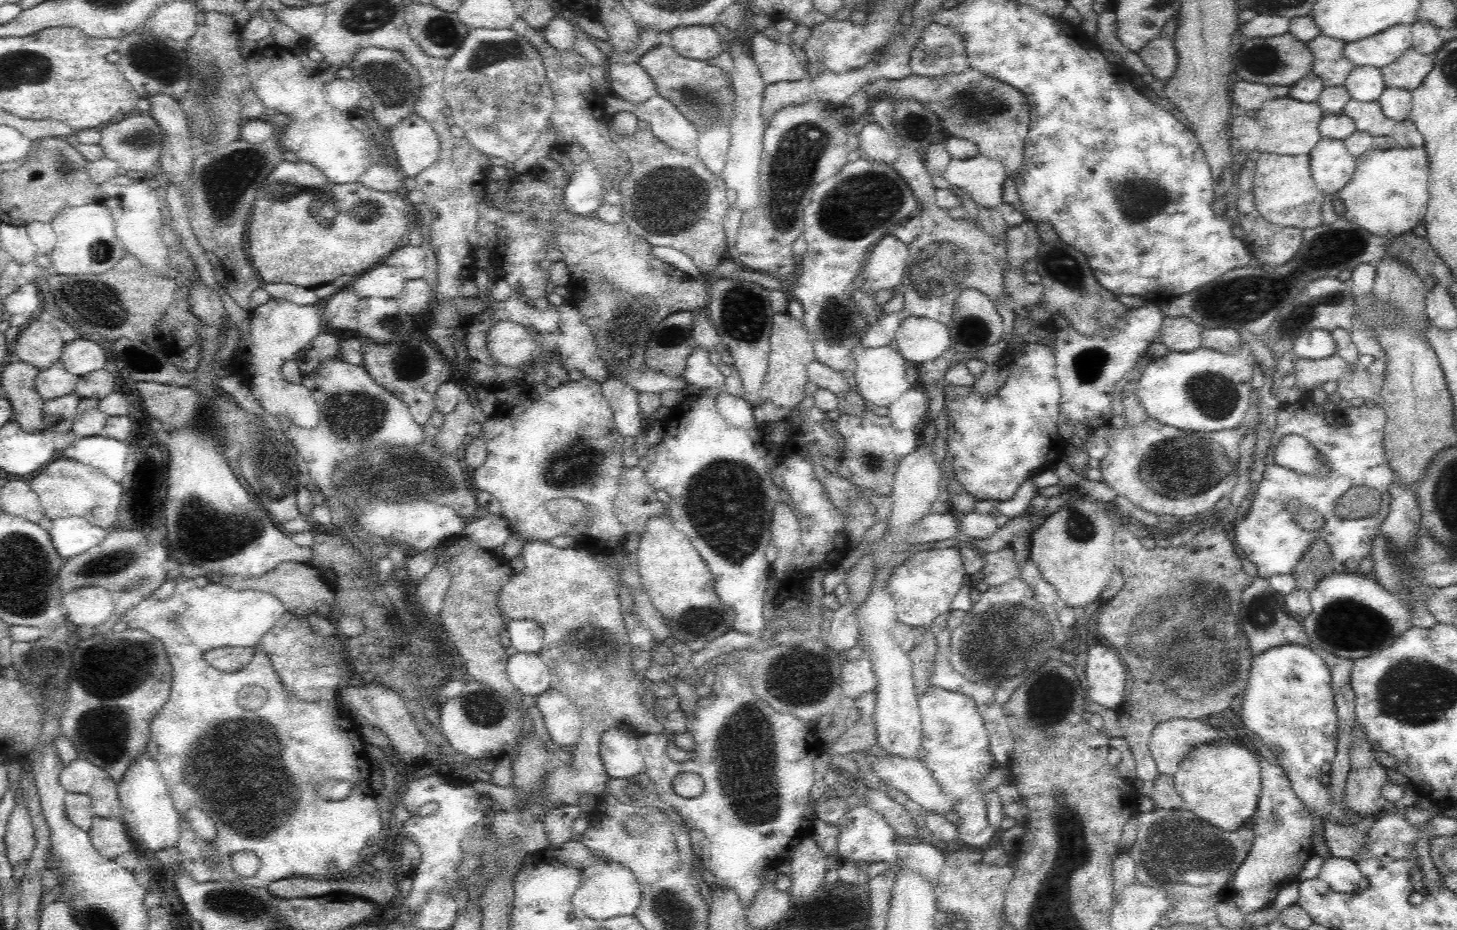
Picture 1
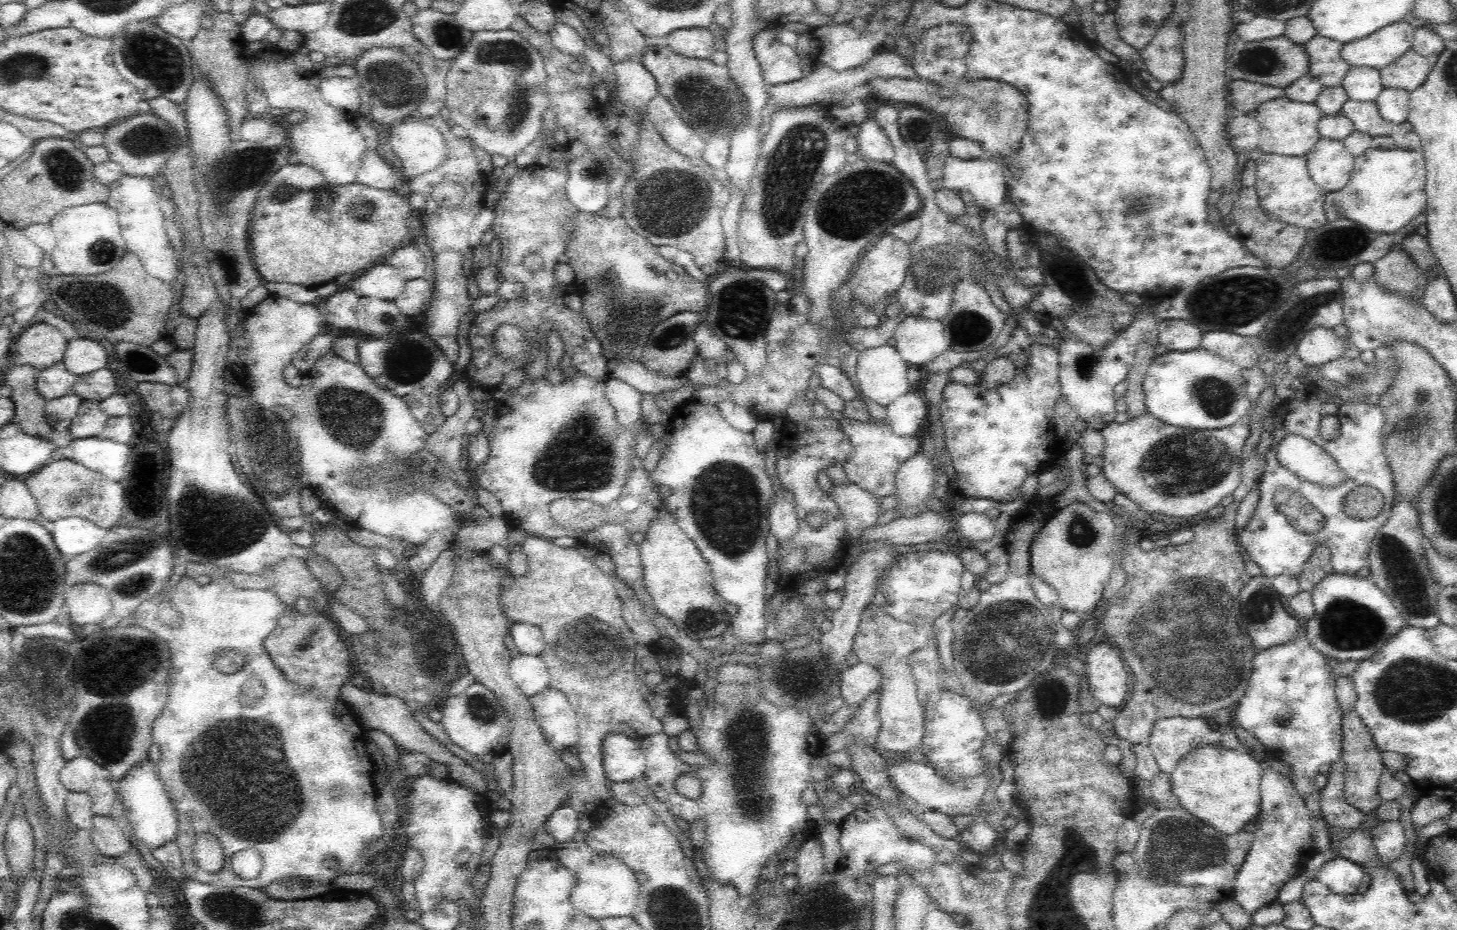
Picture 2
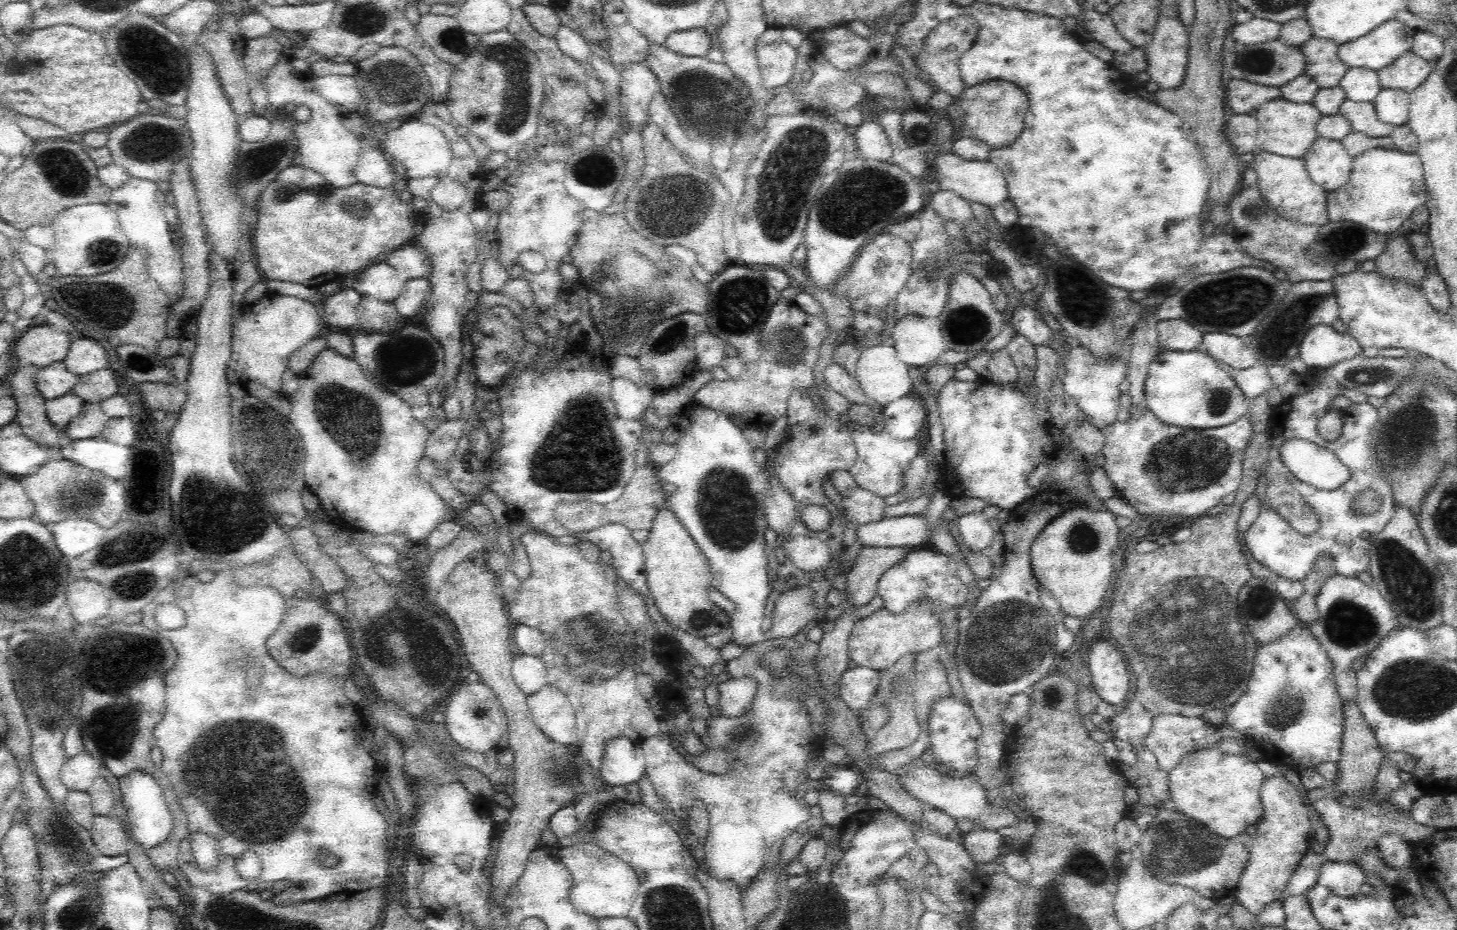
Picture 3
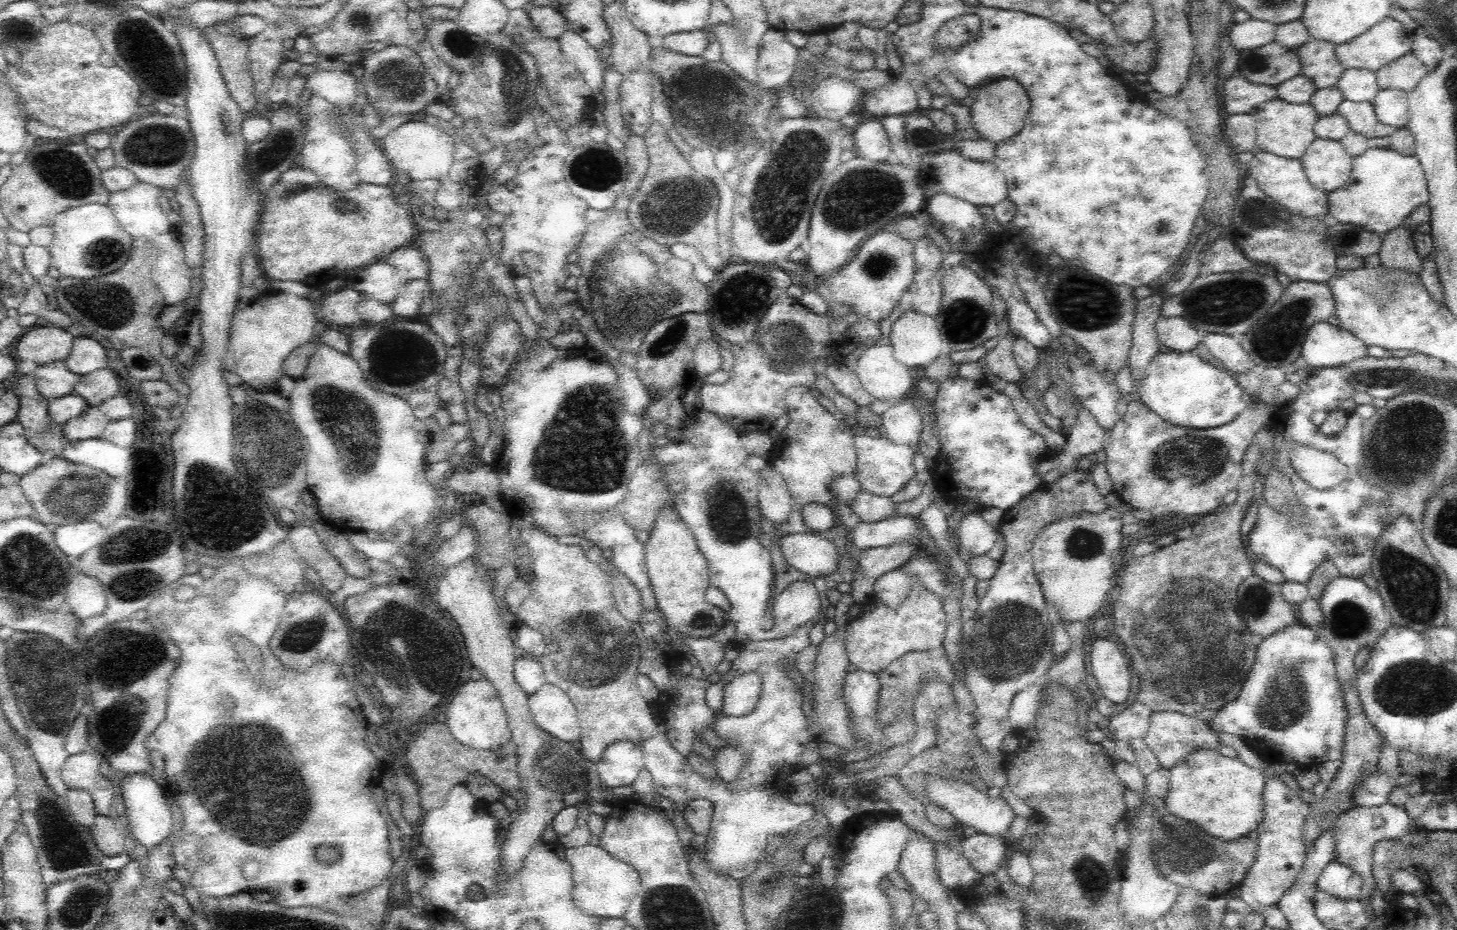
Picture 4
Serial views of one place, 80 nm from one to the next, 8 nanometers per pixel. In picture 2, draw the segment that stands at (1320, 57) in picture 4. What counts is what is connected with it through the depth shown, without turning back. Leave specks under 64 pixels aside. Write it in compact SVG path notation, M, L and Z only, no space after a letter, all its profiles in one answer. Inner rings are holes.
M1314 36L1303 45L1310 57L1309 74L1314 76L1324 88L1342 85L1351 65L1341 56L1342 43Z

